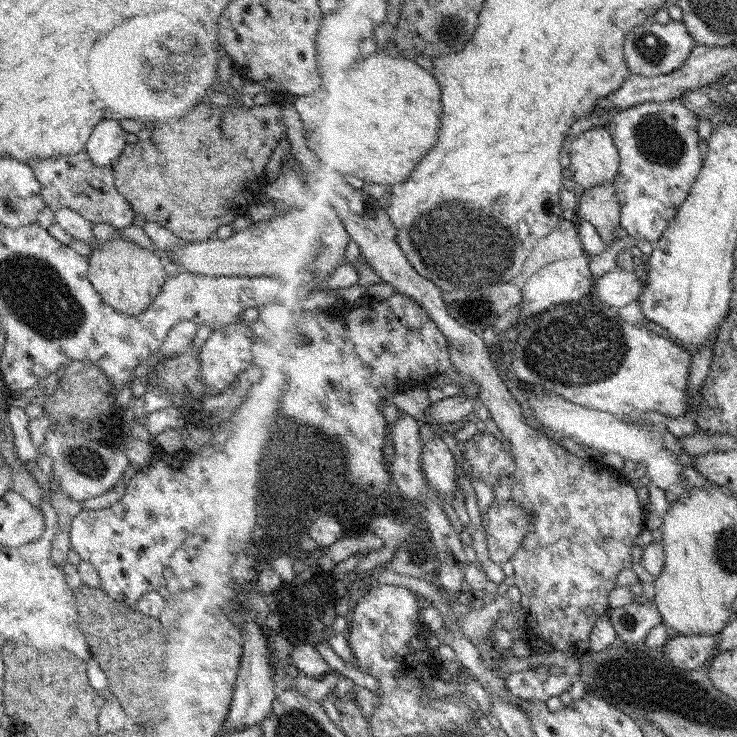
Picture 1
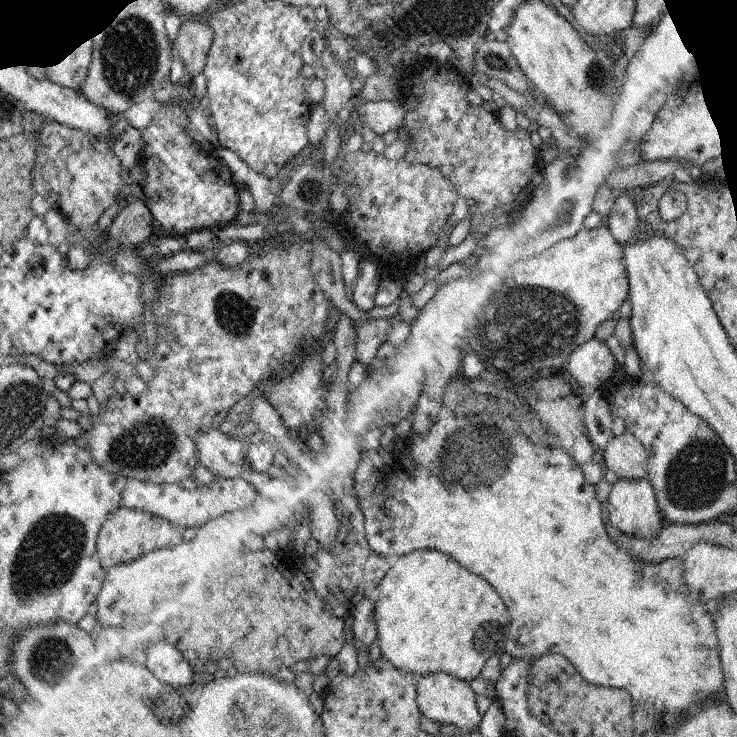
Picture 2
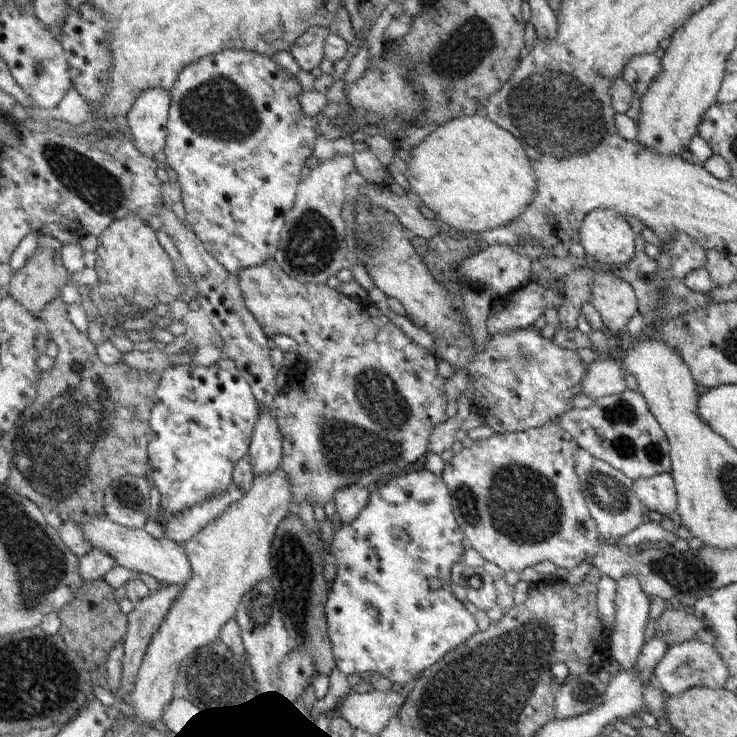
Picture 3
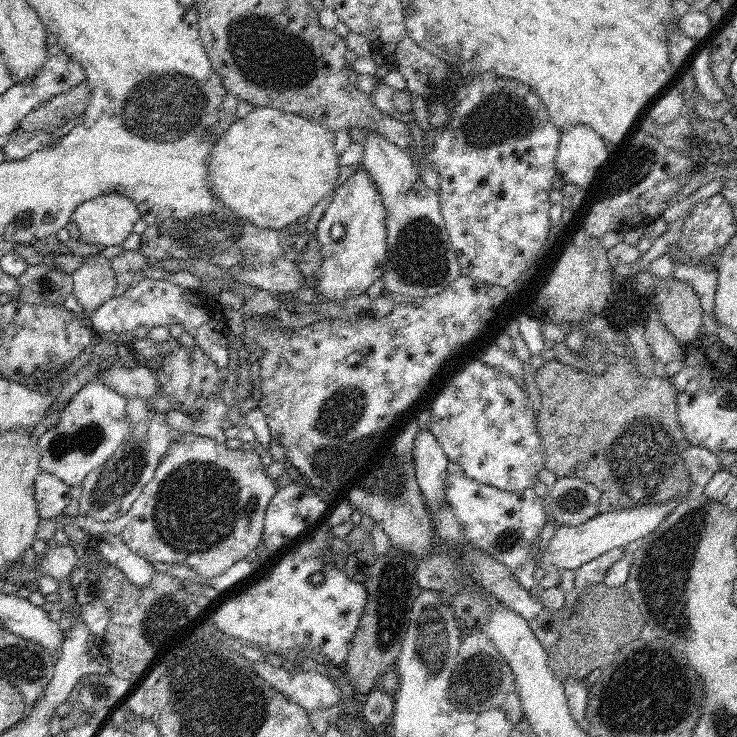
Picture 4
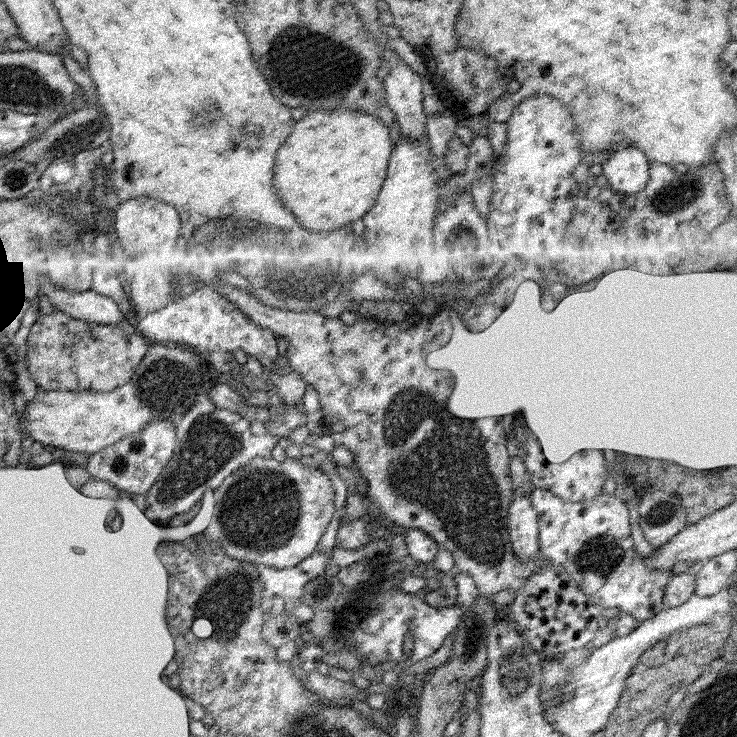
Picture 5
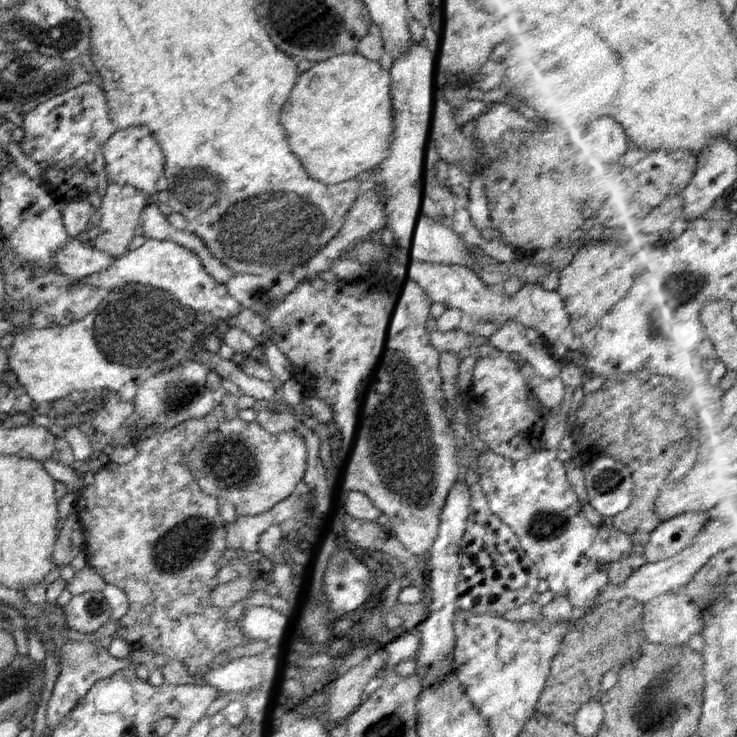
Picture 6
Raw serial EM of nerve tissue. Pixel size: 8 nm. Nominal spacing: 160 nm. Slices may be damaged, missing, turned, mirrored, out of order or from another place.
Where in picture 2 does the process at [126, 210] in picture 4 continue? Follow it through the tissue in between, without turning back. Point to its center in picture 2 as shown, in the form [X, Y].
[632, 508]

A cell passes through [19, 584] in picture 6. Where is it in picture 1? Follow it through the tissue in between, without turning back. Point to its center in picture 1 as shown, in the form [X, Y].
[709, 541]

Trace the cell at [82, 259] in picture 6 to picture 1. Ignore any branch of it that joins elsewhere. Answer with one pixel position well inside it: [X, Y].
[617, 289]

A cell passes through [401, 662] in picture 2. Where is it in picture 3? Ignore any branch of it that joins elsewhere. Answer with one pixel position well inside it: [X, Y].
[473, 174]

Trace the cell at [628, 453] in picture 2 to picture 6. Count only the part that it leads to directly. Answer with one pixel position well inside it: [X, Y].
[121, 210]

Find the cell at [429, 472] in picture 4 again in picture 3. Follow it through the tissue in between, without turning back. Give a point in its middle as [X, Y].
[264, 449]

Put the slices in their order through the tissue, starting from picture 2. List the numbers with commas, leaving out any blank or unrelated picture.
2, 1, 6, 5, 4, 3

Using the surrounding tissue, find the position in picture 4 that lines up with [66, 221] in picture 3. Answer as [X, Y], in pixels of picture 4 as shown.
[630, 219]

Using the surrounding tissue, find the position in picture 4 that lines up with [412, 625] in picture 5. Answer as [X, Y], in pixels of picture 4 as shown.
[327, 601]

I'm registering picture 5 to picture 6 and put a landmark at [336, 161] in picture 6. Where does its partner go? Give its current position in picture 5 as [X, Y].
[343, 205]

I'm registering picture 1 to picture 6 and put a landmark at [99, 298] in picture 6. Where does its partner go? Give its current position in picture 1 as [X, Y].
[626, 316]

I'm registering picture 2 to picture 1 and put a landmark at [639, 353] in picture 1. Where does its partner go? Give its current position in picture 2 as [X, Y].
[603, 291]

